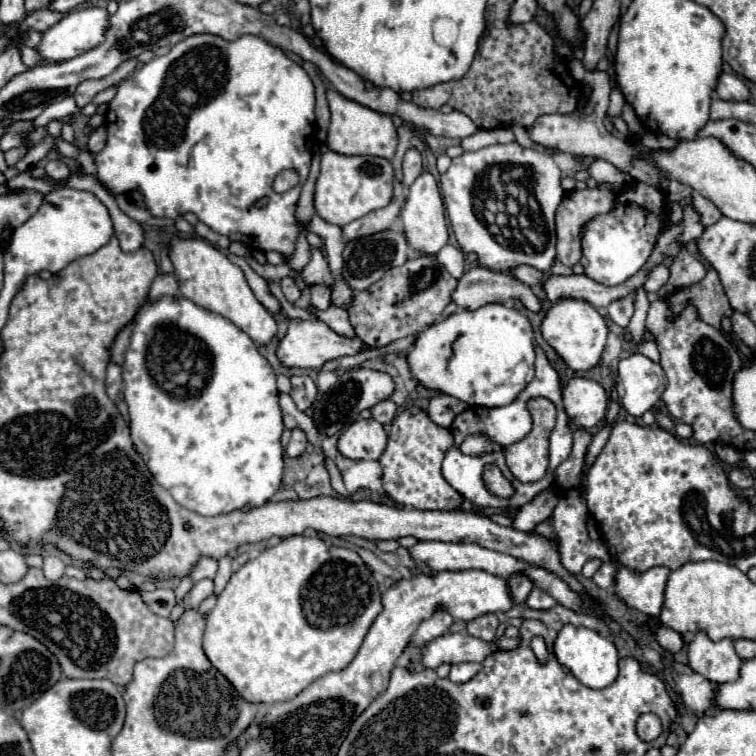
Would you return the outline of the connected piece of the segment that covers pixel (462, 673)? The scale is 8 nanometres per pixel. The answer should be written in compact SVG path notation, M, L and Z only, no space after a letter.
M461 662L461 664L453 664L453 666L451 666L449 680L451 680L451 682L457 682L457 684L469 682L479 670L481 670L481 664L479 664L479 662Z

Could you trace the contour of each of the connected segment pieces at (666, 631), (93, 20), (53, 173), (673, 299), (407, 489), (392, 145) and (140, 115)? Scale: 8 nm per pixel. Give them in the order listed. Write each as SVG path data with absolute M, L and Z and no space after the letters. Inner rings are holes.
M661 626L661 628L657 628L657 630L655 630L655 636L657 636L657 642L659 642L663 648L671 650L671 652L677 652L677 650L681 650L681 646L683 646L683 640L681 640L681 636L679 636L675 630L667 628L667 626Z
M83 8L83 10L71 10L65 14L55 26L45 30L41 34L41 42L37 46L37 52L43 62L55 64L61 60L75 58L91 48L95 48L99 42L103 42L103 30L107 30L107 10L105 8Z
M59 160L47 162L45 170L47 170L47 176L53 178L53 180L63 180L63 178L67 178L67 176L71 174L69 168L67 168L67 164L63 164L63 162L59 162Z
M711 266L701 282L675 290L667 298L667 304L669 304L669 312L671 312L669 318L679 316L681 310L687 304L691 304L697 310L699 318L717 330L721 328L721 320L729 318L733 314L733 308L729 306L729 300L723 292L721 282L719 282L717 270Z
M409 406L399 412L391 424L389 444L379 458L383 468L381 482L385 494L403 506L417 510L455 510L461 508L463 496L443 478L441 462L445 452L453 446L453 434L449 428L435 424L425 410L419 406Z
M327 90L327 100L331 108L331 126L329 126L329 136L327 144L331 150L339 154L369 154L369 156L381 156L391 160L395 156L397 148L397 128L387 114L375 114L375 110L367 110L365 106L359 106L357 102L351 102L343 98L335 90Z
M195 34L191 38L185 38L183 42L177 42L169 54L153 58L151 62L143 64L143 68L139 72L135 70L127 80L123 80L117 86L117 96L111 100L107 114L105 114L107 122L109 122L109 124L105 124L107 126L107 144L95 156L97 178L109 190L109 194L127 194L131 190L137 190L143 196L145 210L151 212L153 216L177 218L179 215L191 212L197 216L199 222L207 224L213 232L227 236L231 242L243 242L251 250L263 250L263 252L277 250L277 252L285 254L287 258L291 258L295 252L297 234L301 230L301 226L295 220L295 208L297 208L301 186L307 180L307 174L310 172L313 147L316 143L316 137L313 135L316 131L315 114L313 114L315 102L313 80L297 62L287 58L281 48L271 46L269 42L265 42L259 36L241 36L233 42L227 42L213 34ZM287 168L291 168L299 174L299 184L283 194L277 194L273 190L273 180L281 170L287 170ZM261 198L267 198L267 206L257 206L257 200L261 200Z

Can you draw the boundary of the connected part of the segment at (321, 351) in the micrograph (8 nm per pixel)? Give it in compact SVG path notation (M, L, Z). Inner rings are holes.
M289 320L289 330L287 336L279 342L277 356L283 362L283 366L289 368L313 368L319 370L325 362L341 358L341 356L355 356L365 348L365 342L361 342L357 336L345 338L333 332L327 324L321 320Z

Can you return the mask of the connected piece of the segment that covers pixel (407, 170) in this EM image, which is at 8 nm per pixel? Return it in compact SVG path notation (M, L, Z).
M409 148L405 152L405 158L403 158L403 184L409 188L421 172L423 172L421 154L417 148Z

